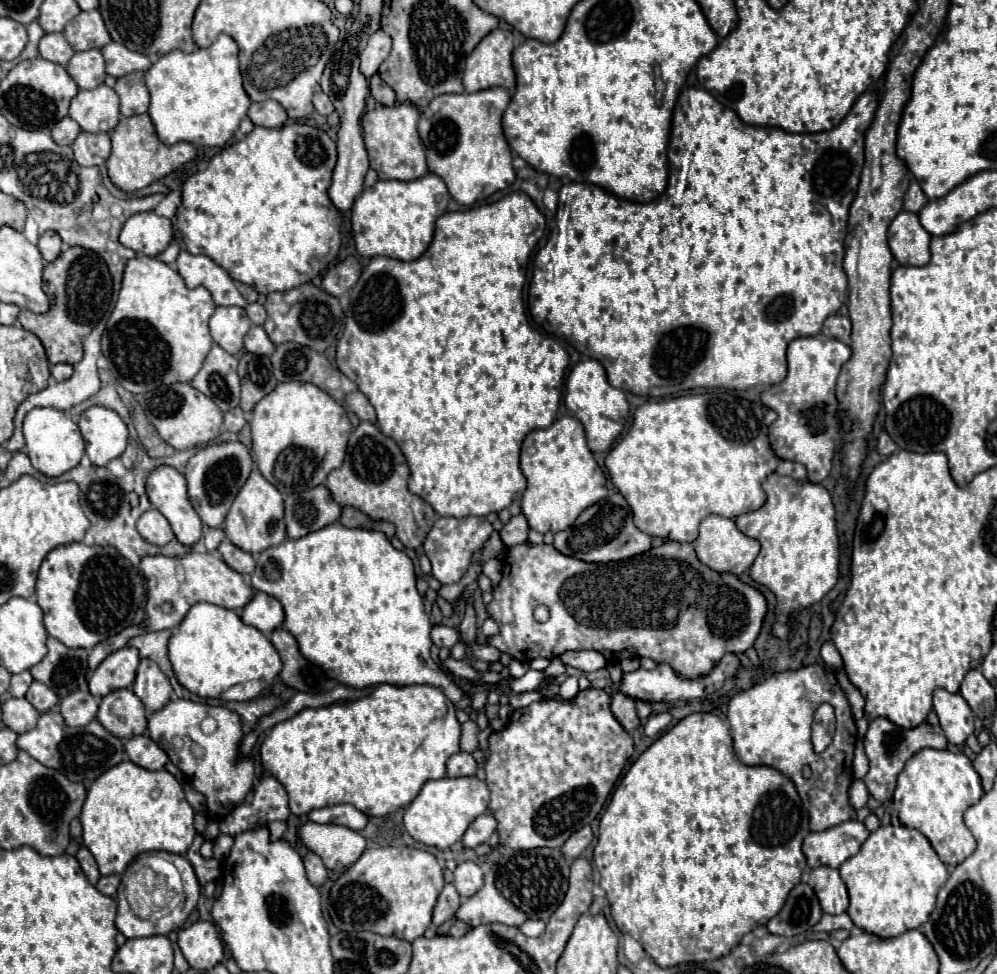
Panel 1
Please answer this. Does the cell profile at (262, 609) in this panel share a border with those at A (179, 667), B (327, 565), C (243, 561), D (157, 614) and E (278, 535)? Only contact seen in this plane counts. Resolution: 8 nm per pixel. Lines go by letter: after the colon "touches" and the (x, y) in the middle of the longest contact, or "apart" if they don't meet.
A: touches (251, 626)
B: touches (278, 602)
C: apart
D: touches (248, 601)
E: apart

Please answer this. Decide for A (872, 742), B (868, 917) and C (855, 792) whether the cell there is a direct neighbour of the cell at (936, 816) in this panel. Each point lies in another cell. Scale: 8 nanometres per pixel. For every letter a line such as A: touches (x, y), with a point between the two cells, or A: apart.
A: touches (908, 761)
B: touches (925, 837)
C: apart

